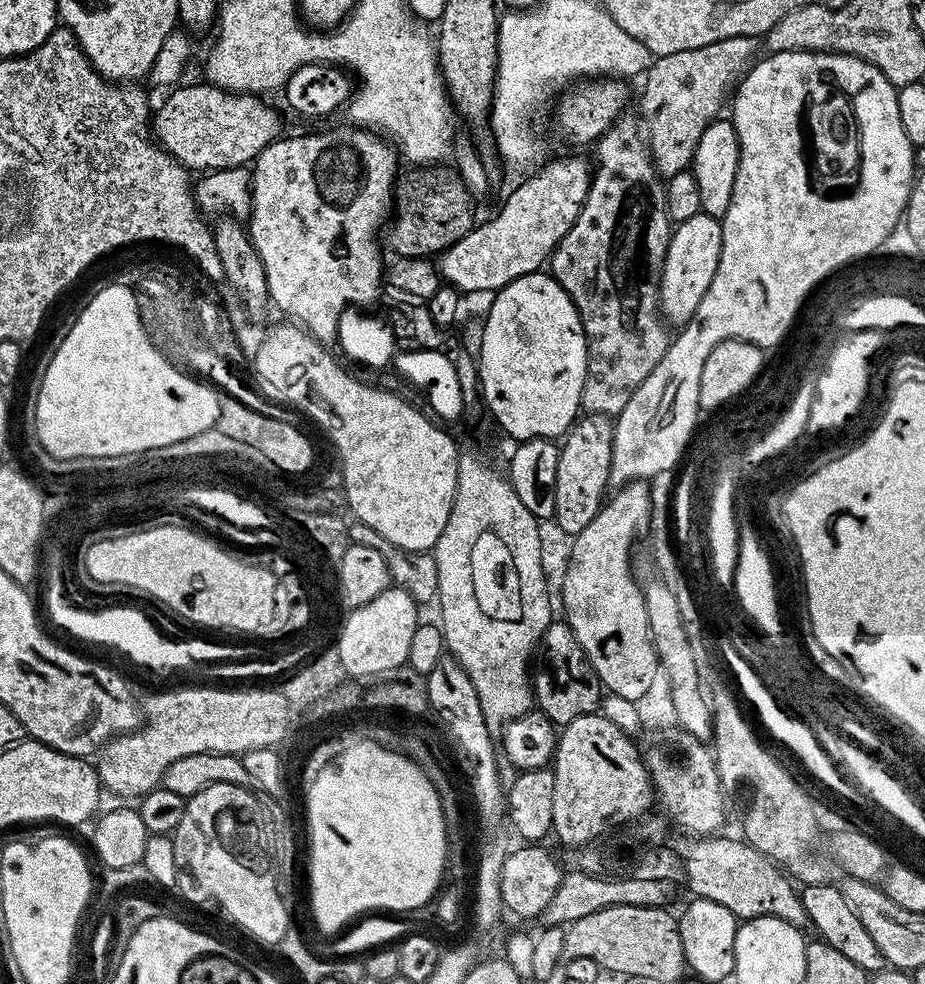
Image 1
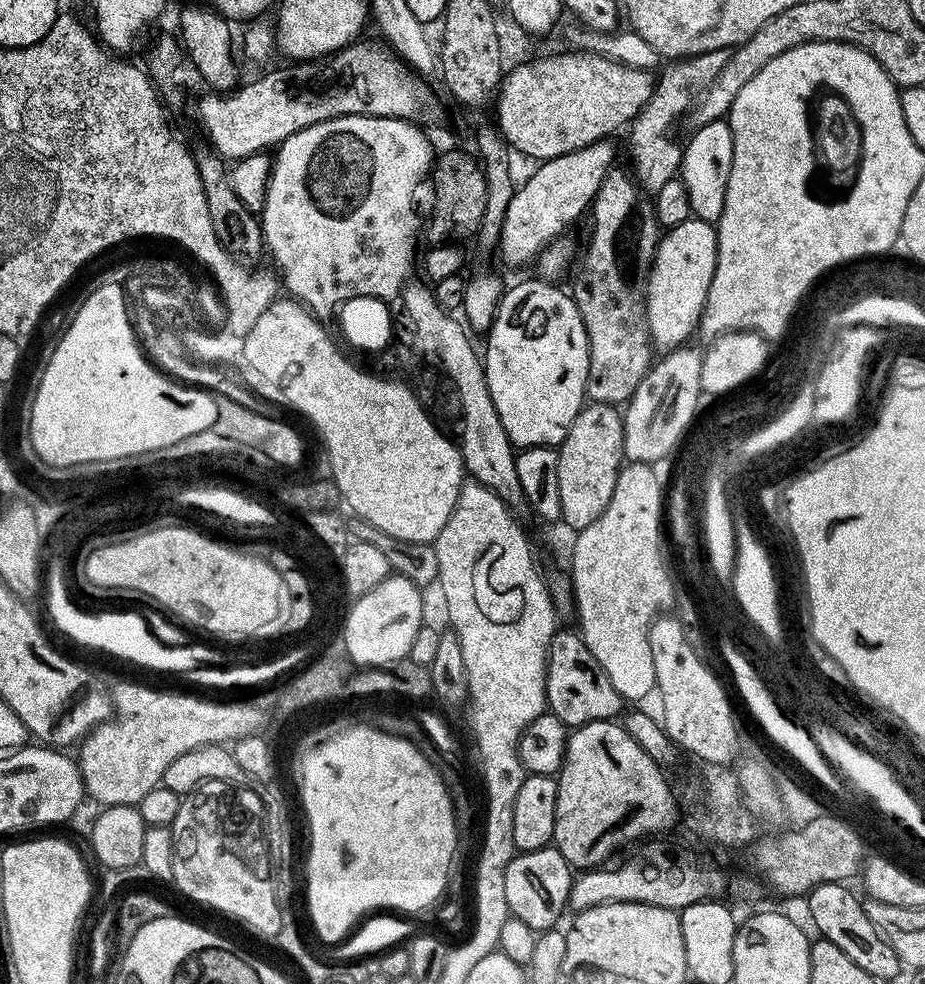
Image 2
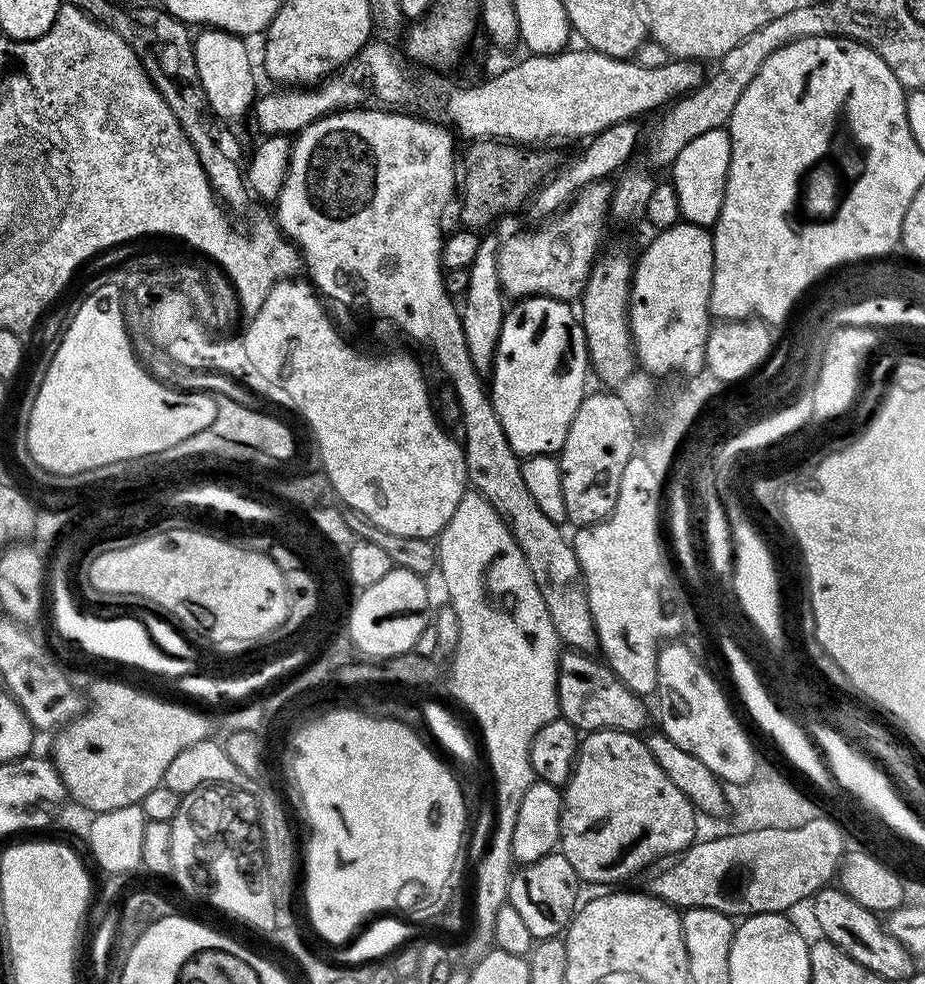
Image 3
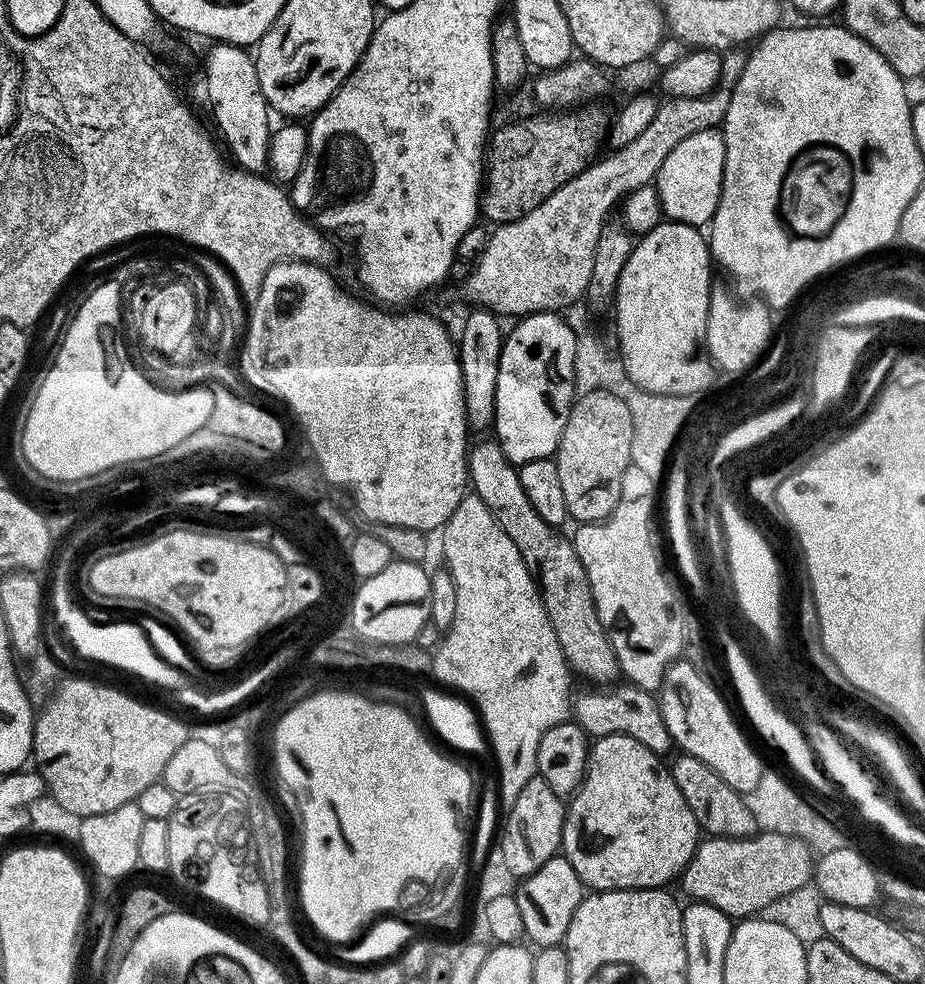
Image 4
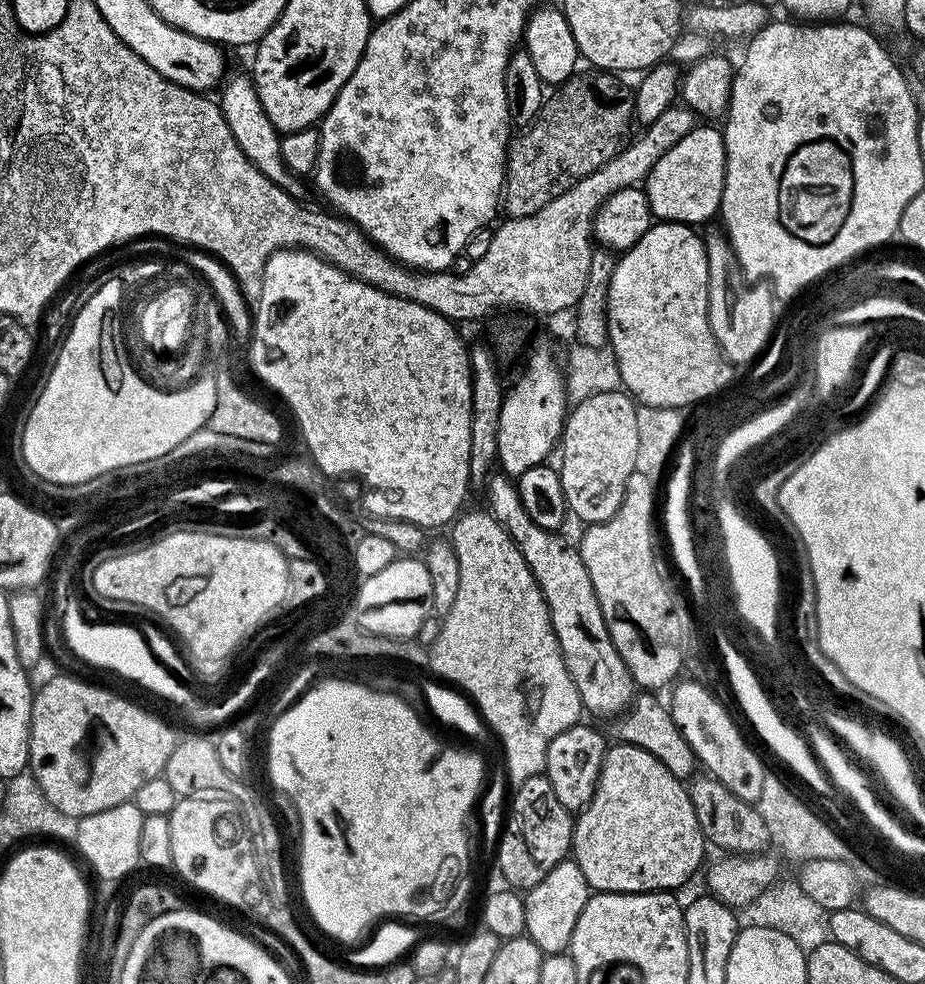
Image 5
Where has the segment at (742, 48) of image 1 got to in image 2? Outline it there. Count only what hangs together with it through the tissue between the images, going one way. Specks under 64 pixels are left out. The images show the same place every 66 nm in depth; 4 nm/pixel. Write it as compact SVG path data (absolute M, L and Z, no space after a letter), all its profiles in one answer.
M714 50L706 54L690 56L683 60L674 60L665 63L664 73L657 75L654 87L646 106L640 111L630 125L632 137L628 140L628 152L632 155L631 175L645 193L655 194L666 186L666 182L677 179L680 170L680 157L682 155L681 141L676 141L668 131L689 115L693 104L699 100L700 95L714 82L726 66L729 53L725 50Z

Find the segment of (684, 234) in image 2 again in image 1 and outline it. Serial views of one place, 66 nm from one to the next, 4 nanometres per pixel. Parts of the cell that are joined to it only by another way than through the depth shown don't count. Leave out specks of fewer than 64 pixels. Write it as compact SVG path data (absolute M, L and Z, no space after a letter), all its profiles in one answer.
M701 214L681 220L671 229L668 252L658 281L658 304L663 315L672 320L687 322L696 312L701 298L708 292L722 250L722 224L715 216Z

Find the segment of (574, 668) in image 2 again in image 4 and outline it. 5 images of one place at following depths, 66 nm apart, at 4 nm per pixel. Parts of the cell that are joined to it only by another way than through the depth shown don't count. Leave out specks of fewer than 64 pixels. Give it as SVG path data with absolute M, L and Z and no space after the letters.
M616 682L595 690L588 688L582 689L581 692L579 689L573 695L570 716L589 737L622 734L634 738L634 742L642 742L642 746L646 746L646 750L651 752L665 754L664 752L673 751L672 735L670 730L666 730L666 722L662 722L660 702L653 693L627 682Z

